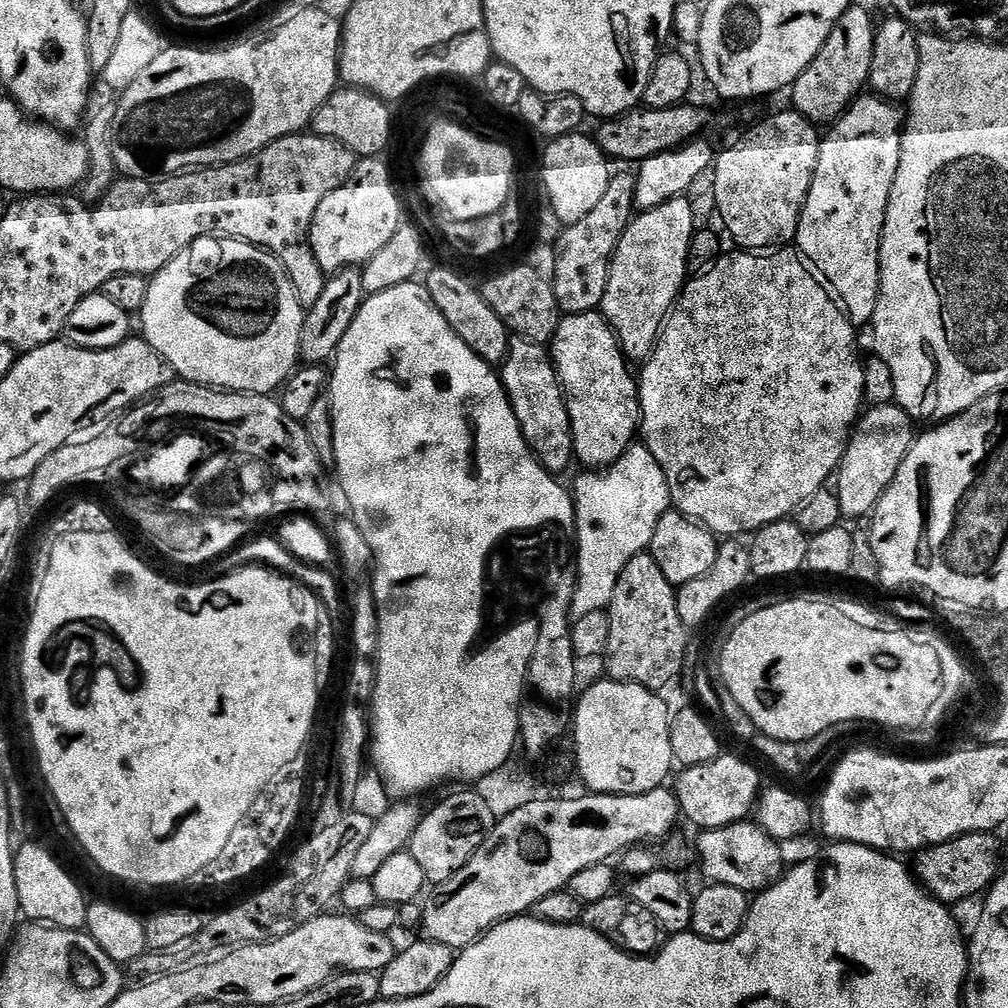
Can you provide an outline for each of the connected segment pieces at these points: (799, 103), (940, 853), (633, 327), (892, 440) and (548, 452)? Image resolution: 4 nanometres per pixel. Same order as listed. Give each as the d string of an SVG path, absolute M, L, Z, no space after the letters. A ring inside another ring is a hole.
M853 6L834 22L830 38L818 50L814 62L806 66L804 73L793 82L790 95L791 107L817 126L831 125L865 91L870 74L870 58L874 58L874 38L877 25L872 24L872 16L864 8Z
M986 832L956 836L953 840L923 849L915 857L917 860L916 864L914 863L914 875L935 900L955 906L959 900L964 900L967 896L979 897L992 887L1001 871L1000 847L1001 841L995 835Z
M687 195L666 201L662 206L641 211L633 218L612 256L606 294L599 311L620 339L629 361L651 358L661 331L690 276L688 255L698 221Z
M895 402L869 407L861 415L834 477L834 491L838 498L841 517L848 519L849 516L856 522L860 520L859 516L868 518L876 511L876 503L880 501L890 482L894 482L898 466L902 466L906 454L912 448L912 427L912 417Z
M519 338L509 339L508 356L504 359L498 375L504 382L504 389L508 400L512 403L514 414L518 418L518 426L530 446L530 450L536 455L543 468L547 468L553 474L561 474L568 468L568 463L573 463L572 451L572 427L570 426L570 414L566 410L564 391L560 385L560 379L556 373L556 367L552 364L552 353L543 344L535 344L529 340Z

